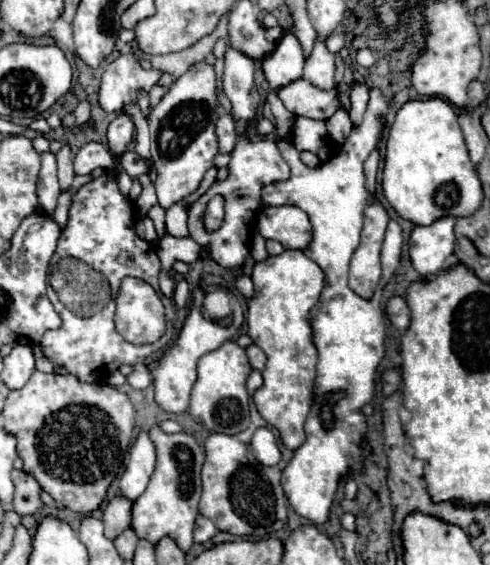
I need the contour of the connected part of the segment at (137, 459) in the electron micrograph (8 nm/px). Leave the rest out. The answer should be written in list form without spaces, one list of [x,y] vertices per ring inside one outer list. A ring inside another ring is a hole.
[[[140,431],[138,439],[134,441],[130,449],[130,463],[126,465],[126,471],[120,477],[120,491],[130,501],[138,499],[154,471],[156,465],[156,449],[148,435],[148,431]]]

